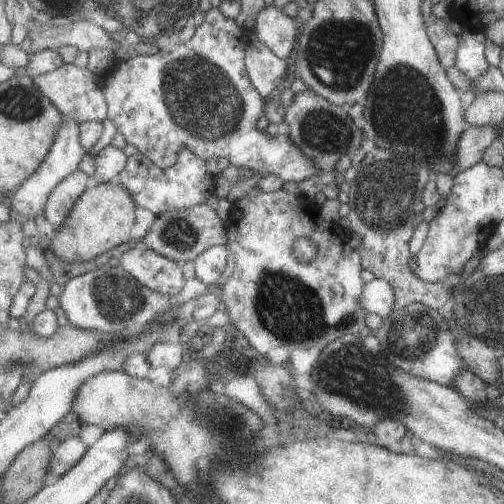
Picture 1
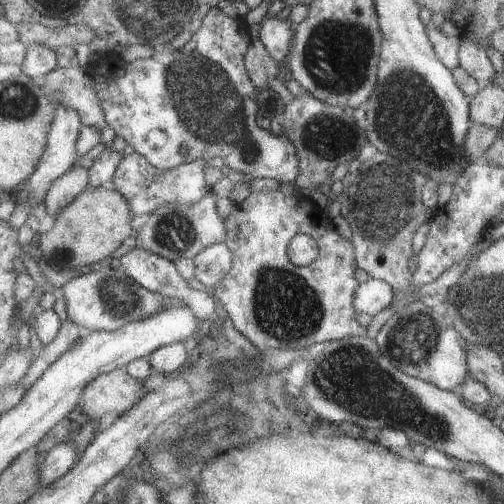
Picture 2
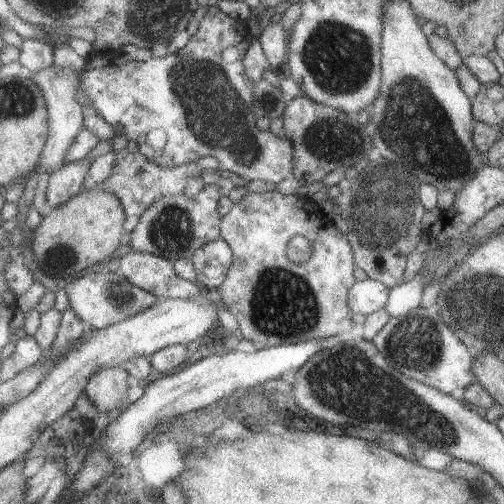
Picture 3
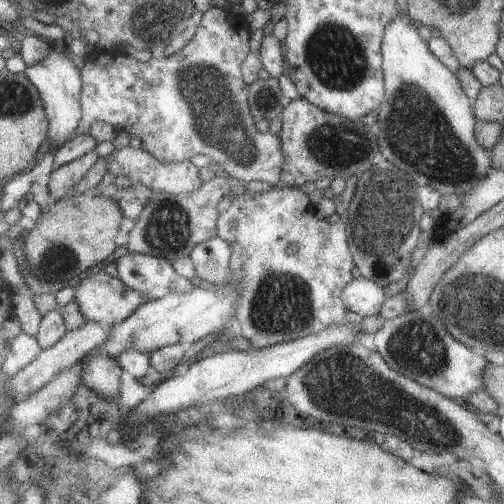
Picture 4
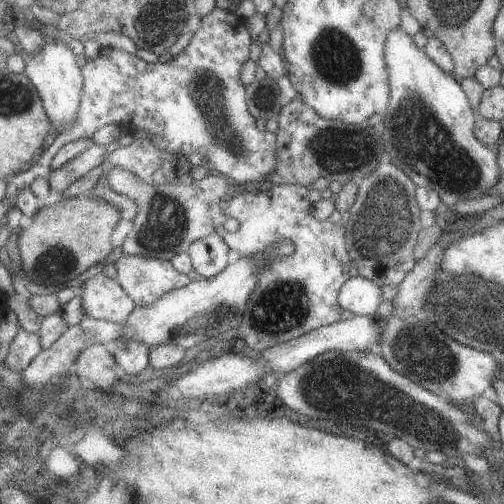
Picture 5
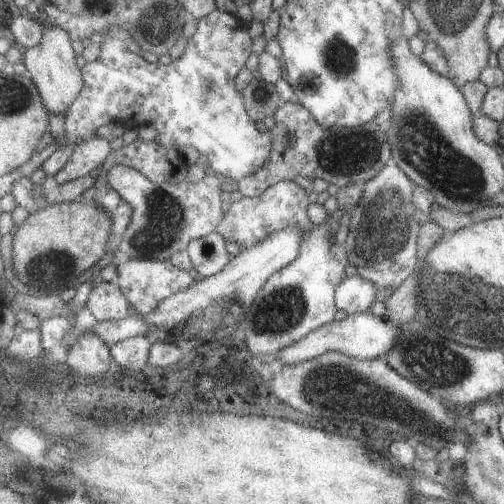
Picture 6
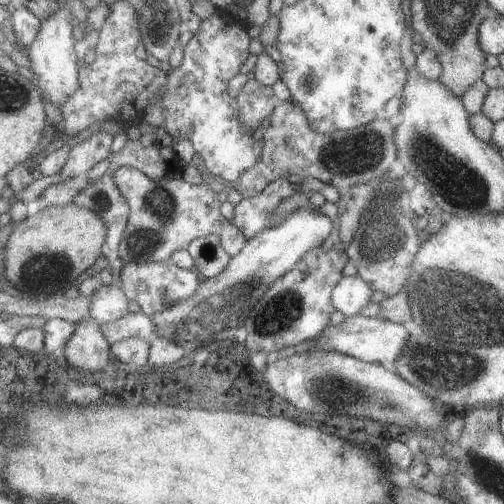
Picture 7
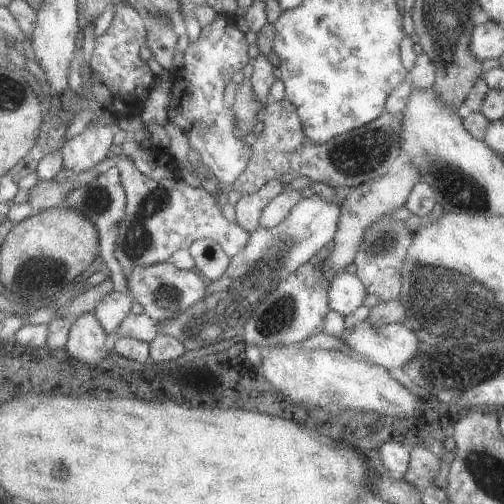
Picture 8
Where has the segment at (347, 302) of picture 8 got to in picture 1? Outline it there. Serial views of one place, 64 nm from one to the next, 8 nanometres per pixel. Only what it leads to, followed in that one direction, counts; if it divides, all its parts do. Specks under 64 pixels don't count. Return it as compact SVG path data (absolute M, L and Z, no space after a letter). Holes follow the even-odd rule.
M373 280L365 286L361 304L367 312L377 314L381 318L389 318L397 308L397 292L389 280Z

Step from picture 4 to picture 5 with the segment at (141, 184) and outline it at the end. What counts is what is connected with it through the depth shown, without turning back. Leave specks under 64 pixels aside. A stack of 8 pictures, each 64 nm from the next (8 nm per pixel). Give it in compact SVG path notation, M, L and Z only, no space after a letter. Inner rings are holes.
M145 138L145 140L135 140L131 146L117 148L115 152L111 152L111 154L105 156L105 162L103 162L103 170L105 170L105 172L103 172L103 176L101 176L101 182L89 192L89 198L93 198L93 200L103 200L103 202L107 202L109 206L115 206L115 208L121 212L123 220L121 220L119 228L115 230L115 234L113 234L113 238L111 238L111 242L115 244L115 250L117 250L117 248L123 248L123 244L127 242L127 236L131 234L131 232L127 232L127 222L133 222L133 220L137 218L137 214L141 212L141 206L139 206L137 200L133 200L131 196L123 196L121 192L117 192L117 190L111 186L111 182L109 182L109 176L111 176L111 174L109 174L109 172L115 170L115 168L125 168L125 170L133 172L133 174L139 176L145 184L153 184L153 186L179 186L179 184L181 184L179 180L181 180L181 174L185 172L185 168L187 168L187 172L191 174L193 166L189 164L187 158L177 158L177 156L173 156L173 154L167 154L167 152L157 150L149 138Z

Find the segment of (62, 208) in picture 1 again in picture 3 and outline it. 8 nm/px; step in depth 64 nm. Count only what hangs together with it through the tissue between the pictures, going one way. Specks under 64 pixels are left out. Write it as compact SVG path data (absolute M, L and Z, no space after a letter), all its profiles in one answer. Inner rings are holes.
M85 158L79 162L71 162L63 166L63 170L57 170L55 174L51 174L51 184L47 190L47 200L51 208L63 206L65 202L79 196L85 190L85 180L91 172L91 166L93 162Z

